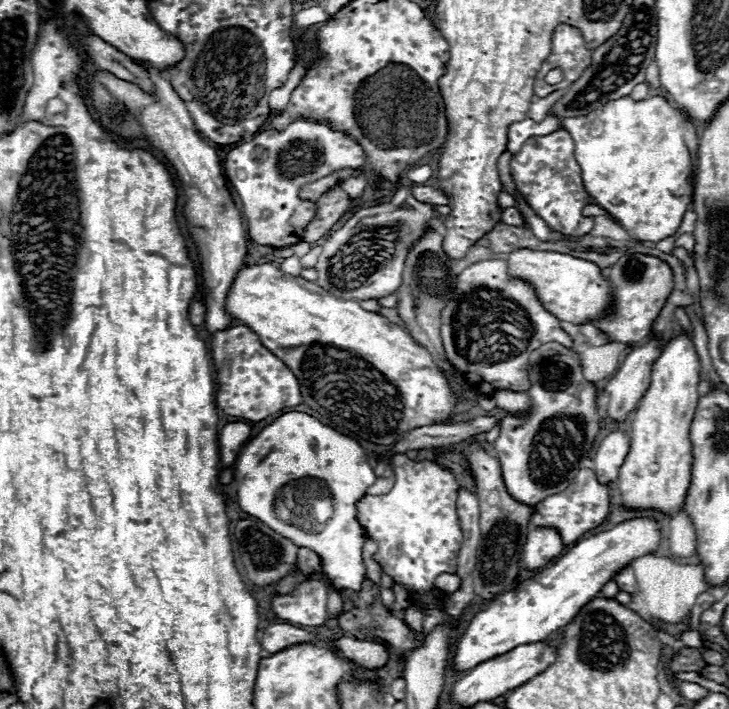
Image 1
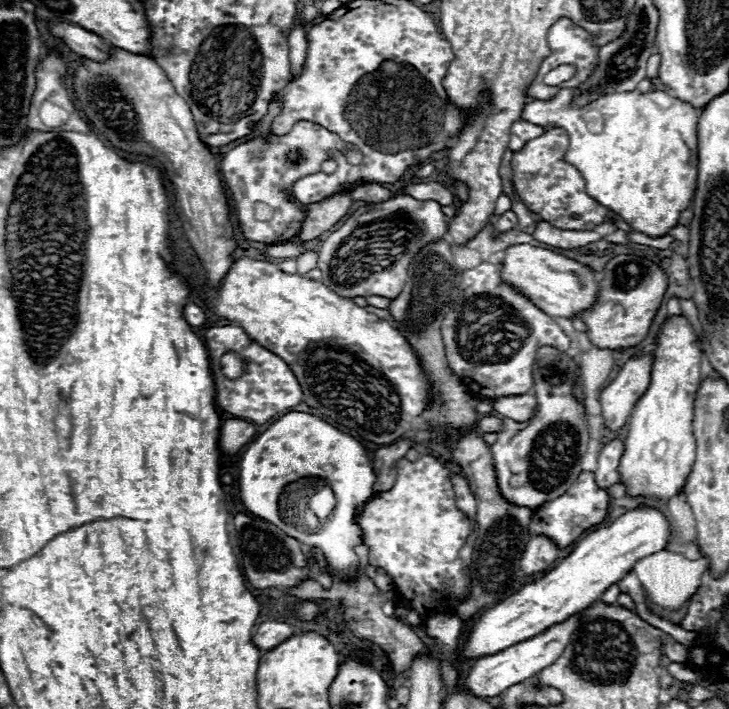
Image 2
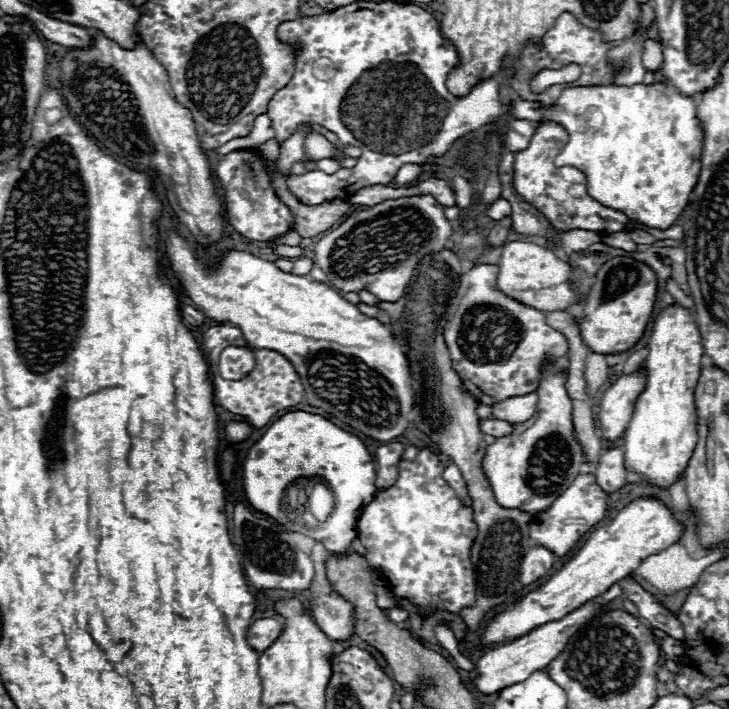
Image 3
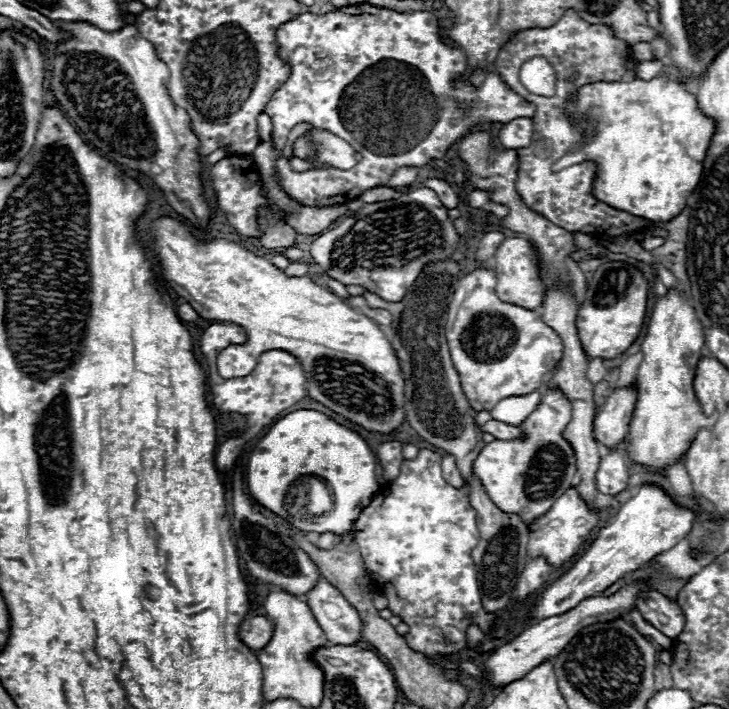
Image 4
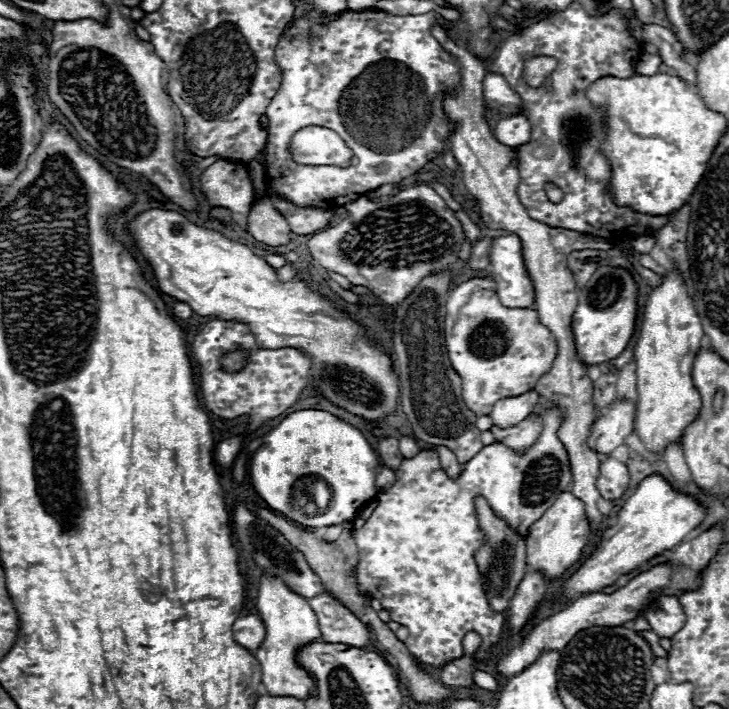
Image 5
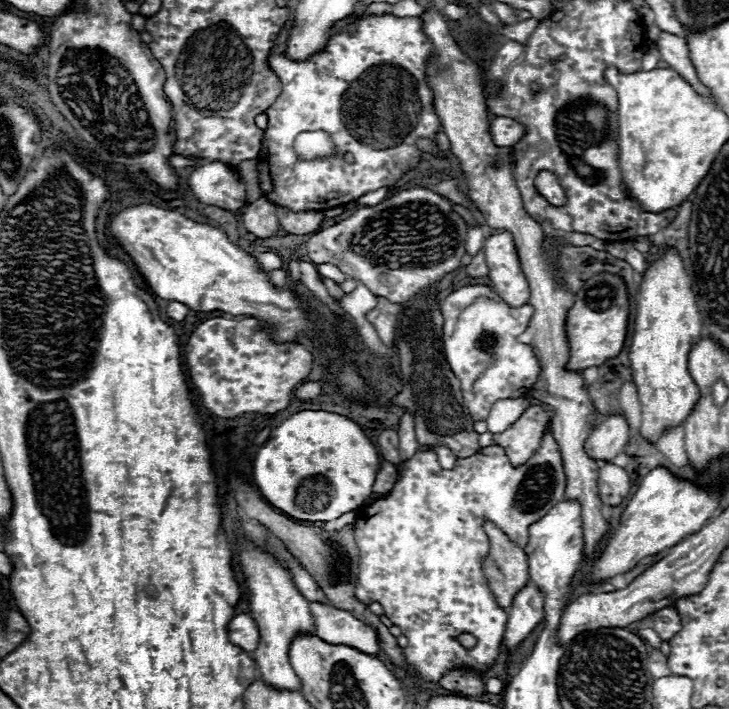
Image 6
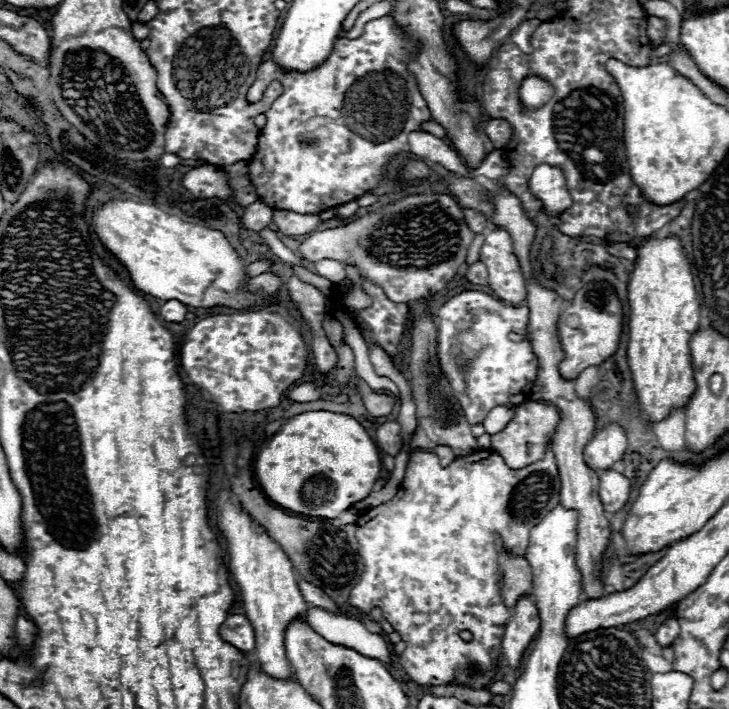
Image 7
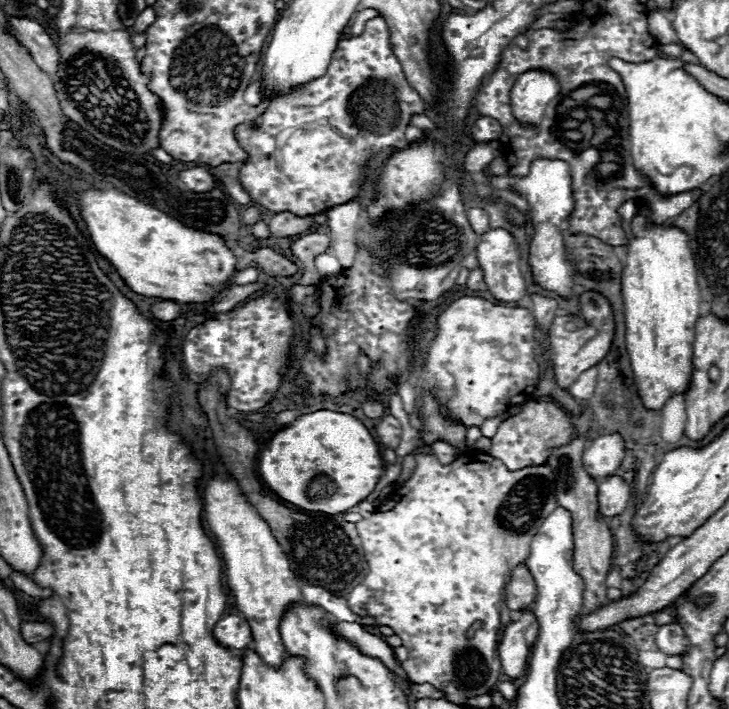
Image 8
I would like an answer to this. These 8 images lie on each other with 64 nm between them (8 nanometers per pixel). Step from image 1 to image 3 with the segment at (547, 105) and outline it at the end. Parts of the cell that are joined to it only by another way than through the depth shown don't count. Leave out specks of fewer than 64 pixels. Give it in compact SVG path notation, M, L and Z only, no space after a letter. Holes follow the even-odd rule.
M636 84L636 86L578 86L562 90L556 104L544 108L538 102L514 100L510 118L530 118L530 122L558 122L570 134L570 140L556 158L556 166L574 166L586 174L588 194L602 206L624 212L630 220L658 230L676 224L686 208L690 194L700 176L702 126L696 116L696 102L668 84Z

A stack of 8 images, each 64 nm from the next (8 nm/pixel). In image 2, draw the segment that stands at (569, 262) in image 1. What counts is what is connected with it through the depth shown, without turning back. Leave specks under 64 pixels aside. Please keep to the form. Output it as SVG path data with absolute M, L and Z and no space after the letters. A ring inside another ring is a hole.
M530 244L510 246L502 260L502 280L514 284L522 294L526 294L540 310L544 310L552 318L572 318L582 310L594 306L598 298L600 284L596 280L596 272L572 258L556 254L552 250L534 248Z

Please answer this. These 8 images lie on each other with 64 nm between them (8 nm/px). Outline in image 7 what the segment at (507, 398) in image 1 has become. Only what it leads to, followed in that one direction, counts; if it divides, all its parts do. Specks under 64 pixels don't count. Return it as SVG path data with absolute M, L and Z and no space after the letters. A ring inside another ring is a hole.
M502 404L502 406L496 406L494 410L490 410L490 414L486 416L484 420L484 430L486 434L498 434L506 428L506 424L516 416L516 410L518 410L518 404Z

